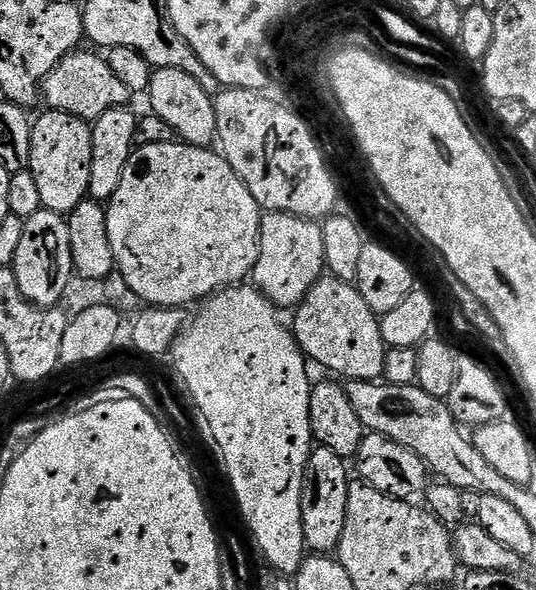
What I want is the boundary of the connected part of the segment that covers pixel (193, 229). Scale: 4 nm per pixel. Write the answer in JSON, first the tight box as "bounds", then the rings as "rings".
{"bounds":[105,140,263,309],"rings":[[[178,140],[140,144],[105,208],[116,270],[148,306],[183,309],[252,276],[263,213],[214,148]]]}

